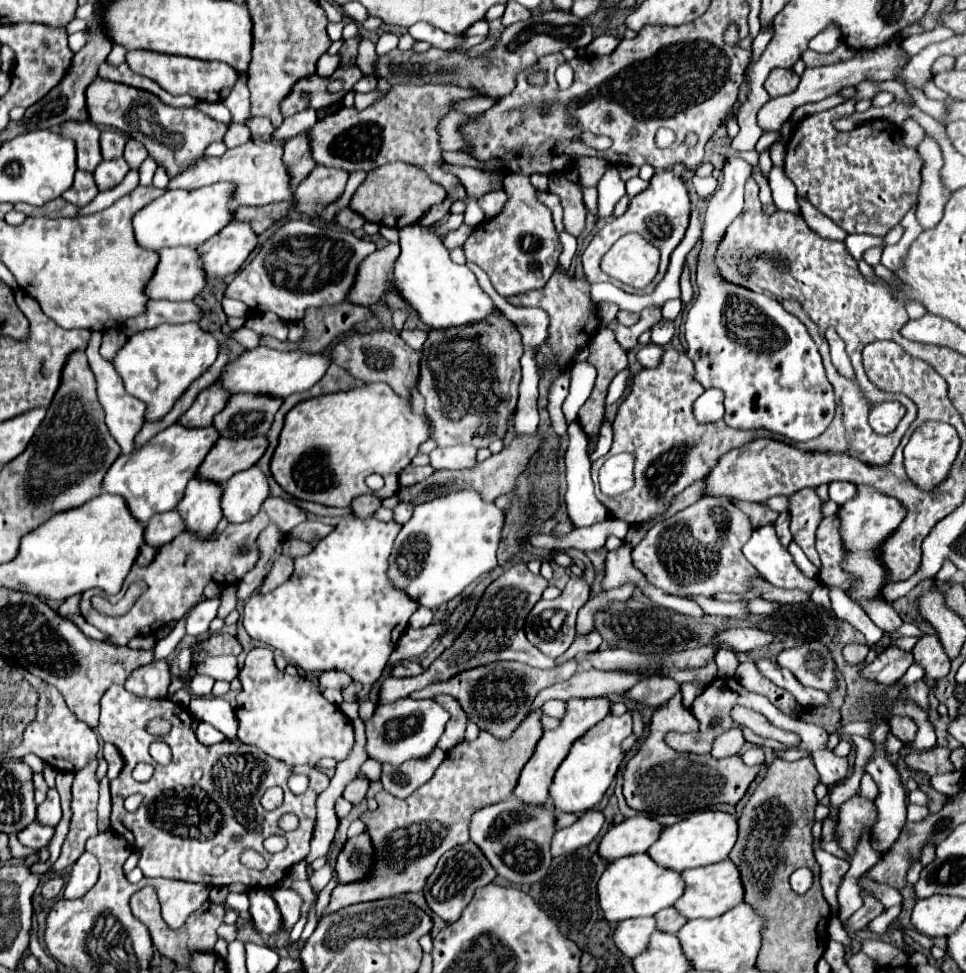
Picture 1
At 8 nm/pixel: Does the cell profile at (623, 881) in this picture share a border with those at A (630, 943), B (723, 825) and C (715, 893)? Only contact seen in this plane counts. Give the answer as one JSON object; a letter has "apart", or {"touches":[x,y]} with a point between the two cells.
{"A":{"touches":[634,917]},"B":{"touches":[663,865]},"C":{"touches":[684,889]}}

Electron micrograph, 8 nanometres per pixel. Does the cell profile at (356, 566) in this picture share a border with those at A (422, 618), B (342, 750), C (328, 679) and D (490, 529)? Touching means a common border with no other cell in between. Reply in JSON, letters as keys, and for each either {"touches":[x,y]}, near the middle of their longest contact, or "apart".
{"A":{"touches":[411,616]},"B":{"touches":[269,648]},"C":{"touches":[340,671]},"D":{"touches":[391,579]}}

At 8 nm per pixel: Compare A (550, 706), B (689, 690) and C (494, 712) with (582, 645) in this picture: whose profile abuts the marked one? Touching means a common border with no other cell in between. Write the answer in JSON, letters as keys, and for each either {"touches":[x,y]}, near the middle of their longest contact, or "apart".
{"A":"apart","B":"apart","C":{"touches":[567,661]}}

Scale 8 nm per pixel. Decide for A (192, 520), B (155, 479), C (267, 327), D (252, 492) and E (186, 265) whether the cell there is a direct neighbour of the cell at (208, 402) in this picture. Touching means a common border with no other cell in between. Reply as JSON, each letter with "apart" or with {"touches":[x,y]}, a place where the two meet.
{"A":"apart","B":{"touches":[194,426]},"C":"apart","D":"apart","E":"apart"}

